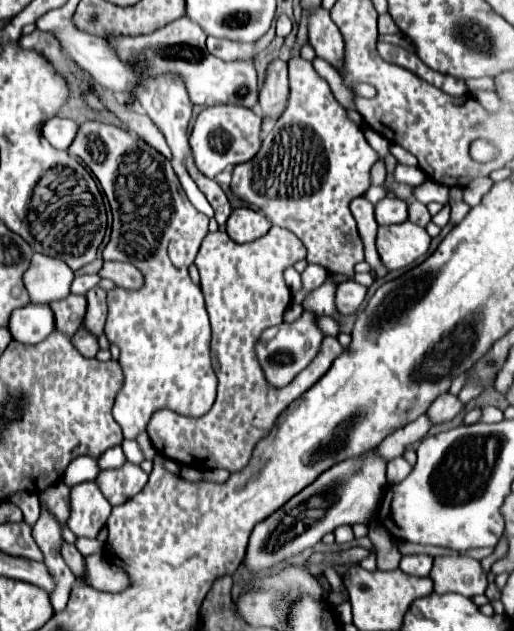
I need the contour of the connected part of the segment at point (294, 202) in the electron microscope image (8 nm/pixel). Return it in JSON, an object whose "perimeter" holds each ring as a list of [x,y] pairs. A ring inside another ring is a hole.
{"perimeter":[[[301,57],[289,61],[289,87],[291,95],[285,113],[275,123],[275,129],[263,139],[257,155],[243,165],[235,165],[231,191],[245,203],[261,209],[273,225],[295,233],[307,247],[309,263],[321,265],[327,273],[341,273],[351,279],[355,275],[353,267],[363,261],[363,241],[357,233],[349,203],[371,187],[371,167],[379,157],[367,143],[359,125],[353,123],[347,111],[335,101],[327,81],[317,75],[309,61]]]}

